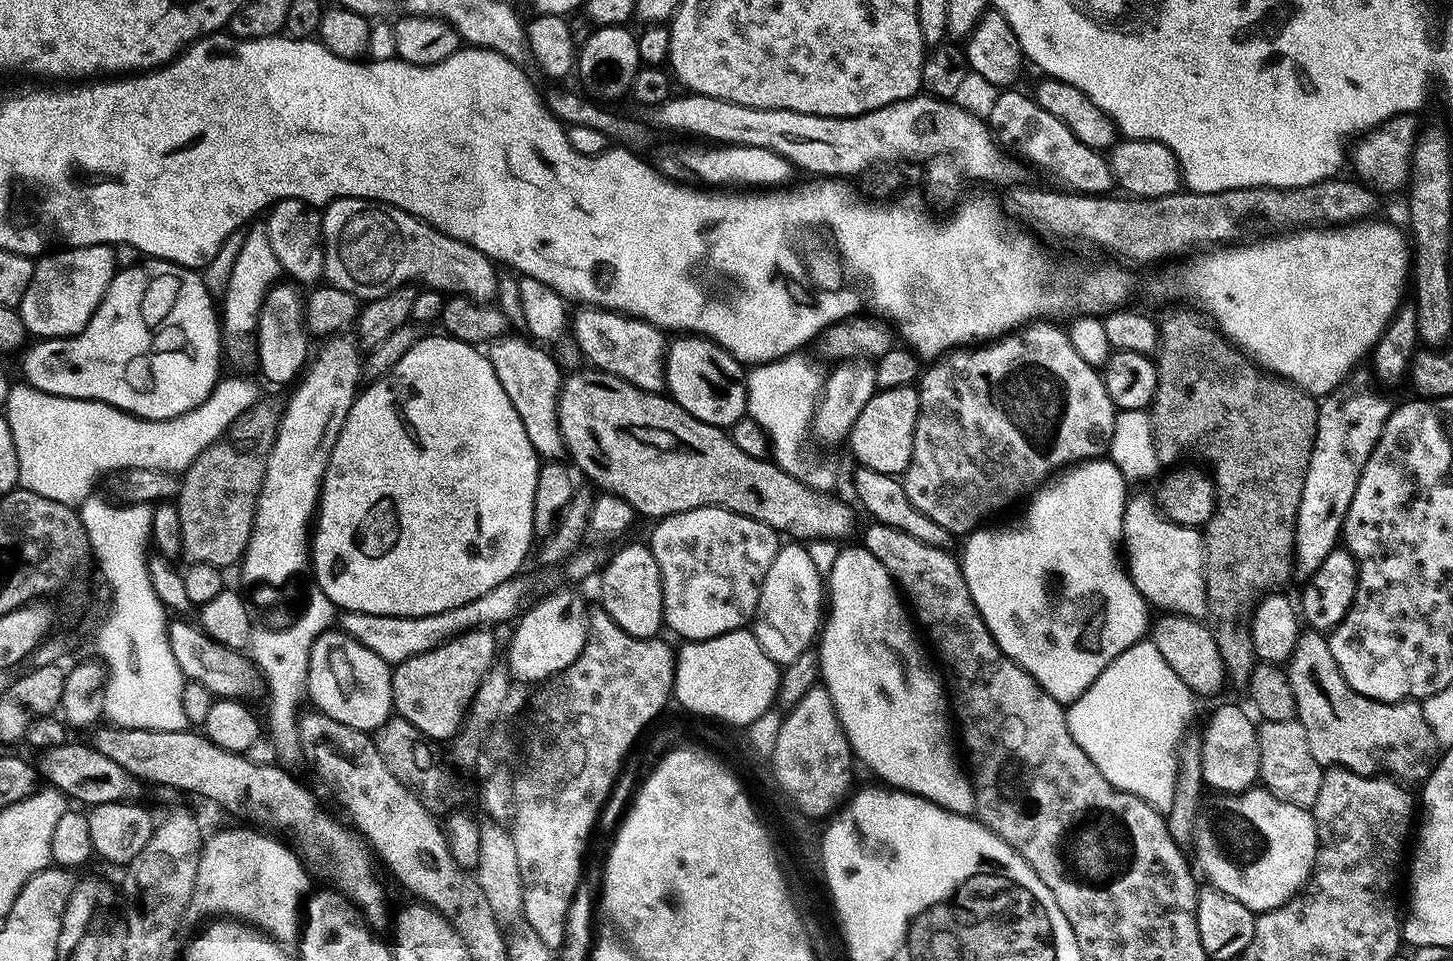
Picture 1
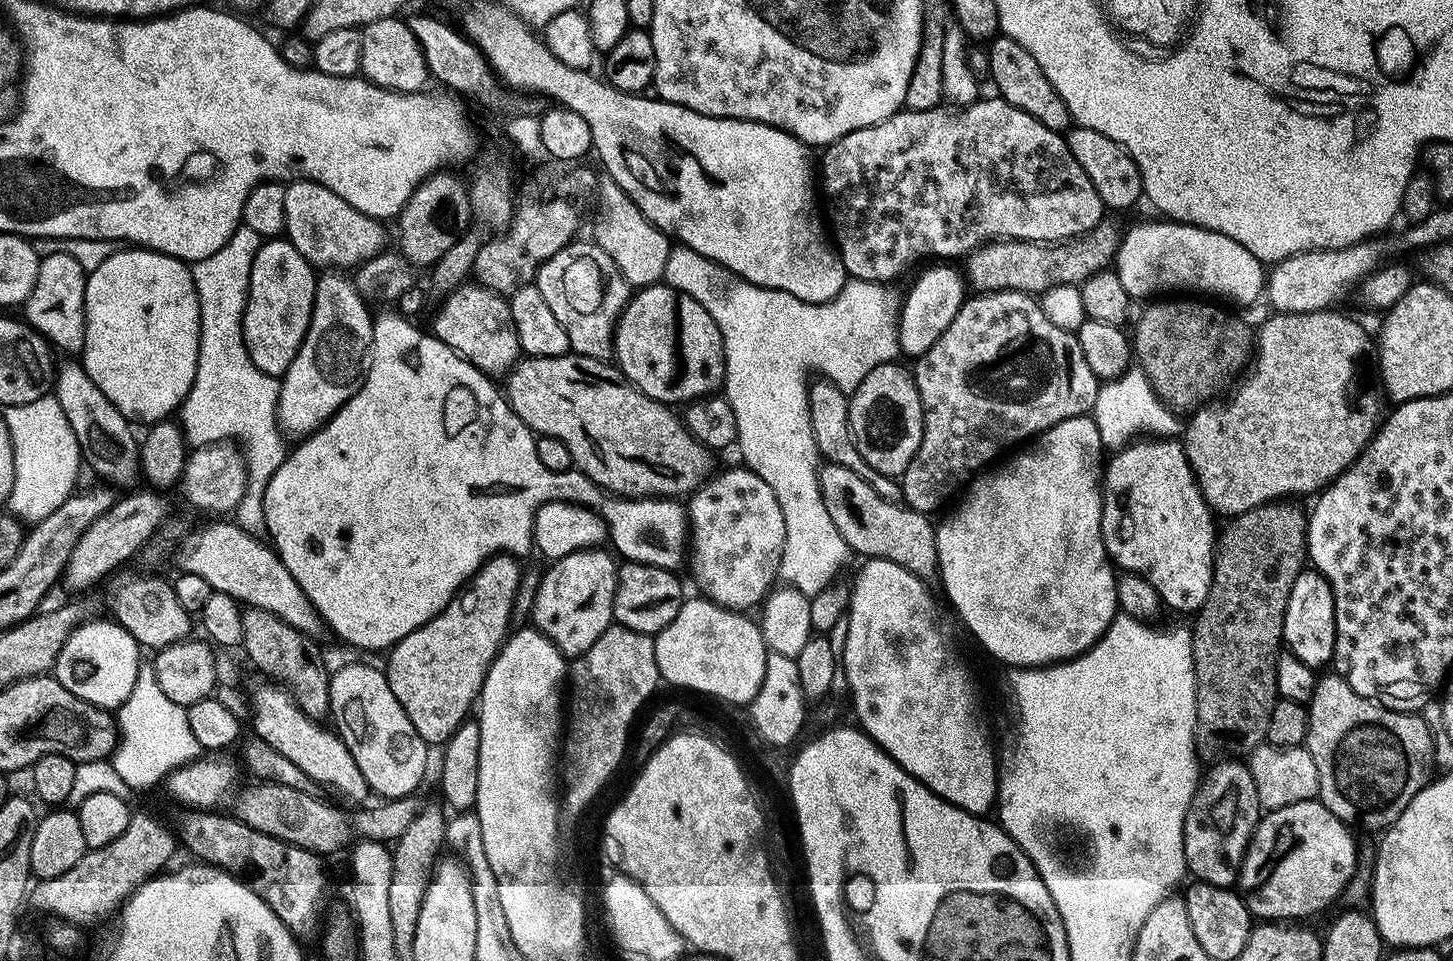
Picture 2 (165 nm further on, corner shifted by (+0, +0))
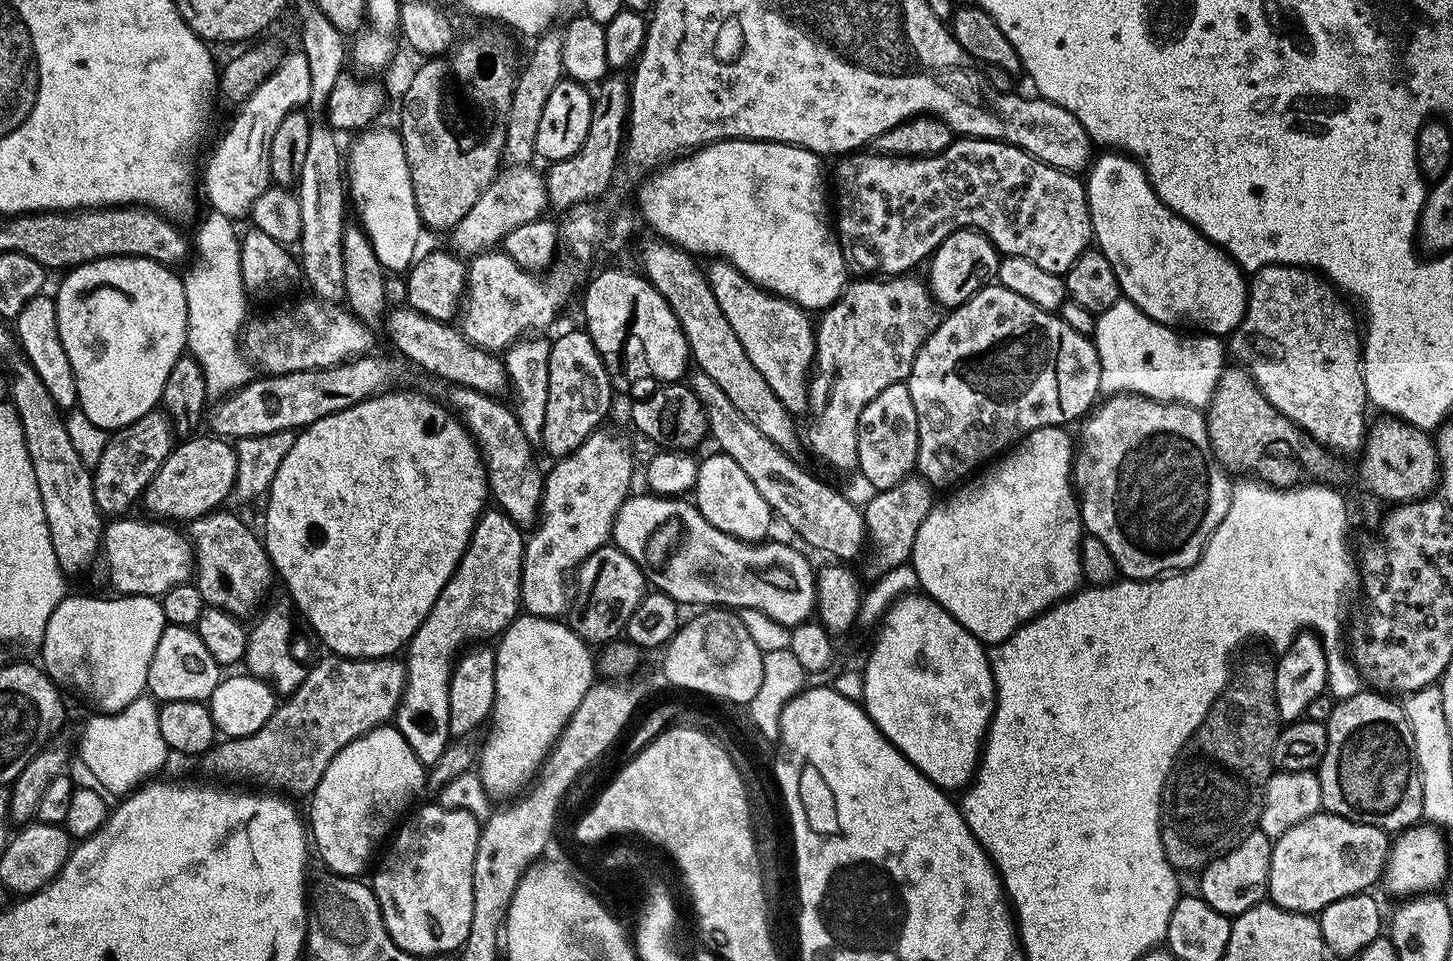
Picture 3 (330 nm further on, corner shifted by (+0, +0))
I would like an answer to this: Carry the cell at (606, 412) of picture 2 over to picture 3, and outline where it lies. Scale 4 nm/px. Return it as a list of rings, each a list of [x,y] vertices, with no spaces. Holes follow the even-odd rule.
[[[407,306],[393,307],[387,313],[386,324],[387,320],[397,350],[402,355],[409,356],[414,363],[421,364],[426,371],[437,372],[442,379],[453,380],[453,385],[472,388],[475,392],[500,394],[496,392],[506,388],[503,359],[485,349],[477,348],[464,338],[463,332],[449,326],[445,321],[432,320]]]

